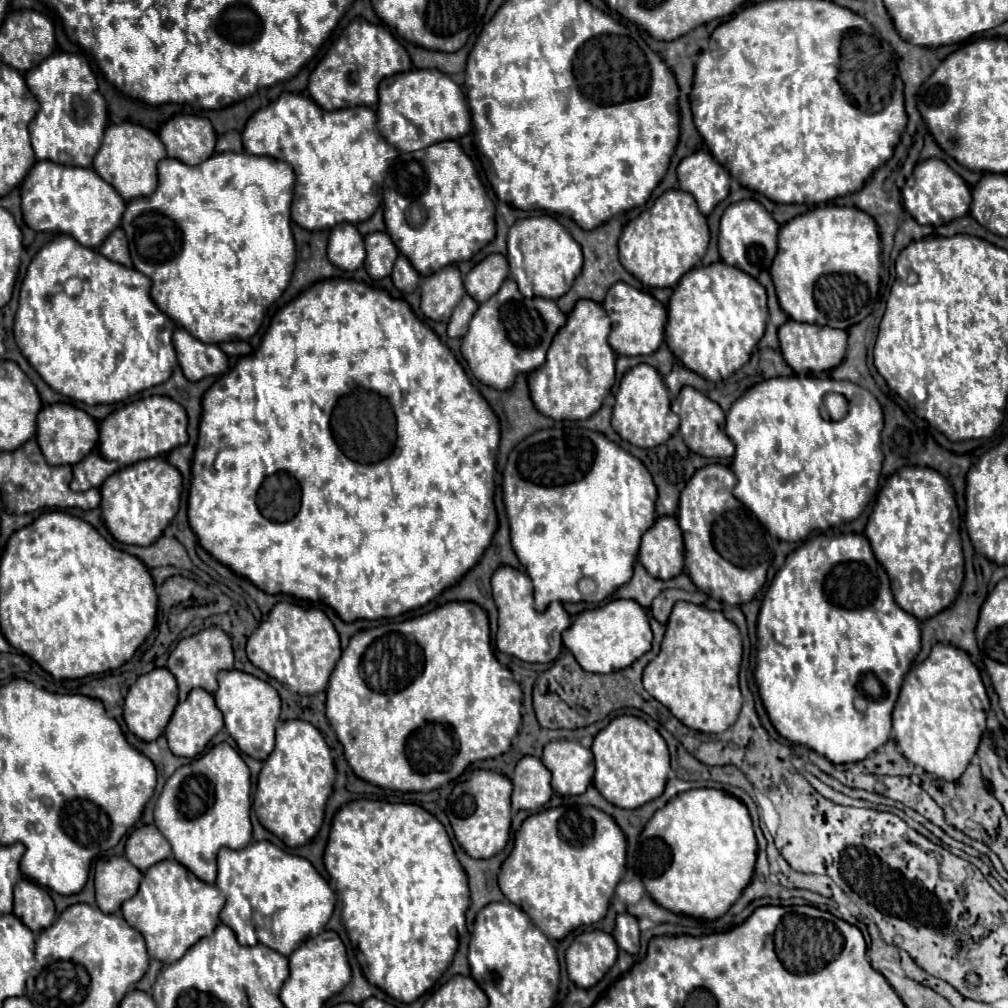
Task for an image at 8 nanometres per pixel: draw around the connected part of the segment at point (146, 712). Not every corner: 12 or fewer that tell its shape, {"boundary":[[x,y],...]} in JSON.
{"boundary":[[167,668],[143,674],[127,692],[131,734],[153,742],[177,706]]}

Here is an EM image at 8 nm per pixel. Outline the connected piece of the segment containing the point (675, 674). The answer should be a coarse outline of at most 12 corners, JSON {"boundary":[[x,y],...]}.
{"boundary":[[675,604],[643,686],[687,728],[741,712],[739,628]]}

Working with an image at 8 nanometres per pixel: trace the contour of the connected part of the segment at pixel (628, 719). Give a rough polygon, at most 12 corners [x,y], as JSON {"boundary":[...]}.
{"boundary":[[635,716],[593,740],[593,786],[633,810],[665,790],[669,750]]}

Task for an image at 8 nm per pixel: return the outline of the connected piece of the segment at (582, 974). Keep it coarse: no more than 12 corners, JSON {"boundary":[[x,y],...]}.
{"boundary":[[601,930],[577,936],[565,954],[569,978],[595,986],[615,964]]}

